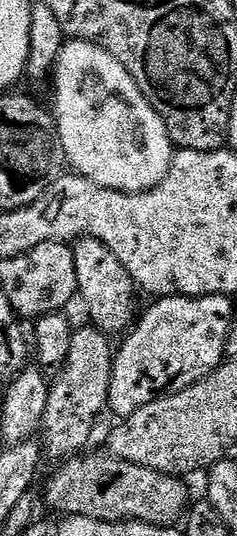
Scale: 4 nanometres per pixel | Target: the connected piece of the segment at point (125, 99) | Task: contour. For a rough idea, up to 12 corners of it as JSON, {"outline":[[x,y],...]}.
{"outline":[[64,42],[55,124],[98,187],[167,176],[166,121],[116,56]]}

